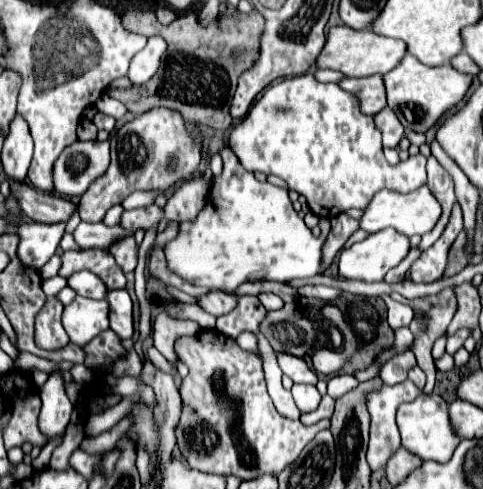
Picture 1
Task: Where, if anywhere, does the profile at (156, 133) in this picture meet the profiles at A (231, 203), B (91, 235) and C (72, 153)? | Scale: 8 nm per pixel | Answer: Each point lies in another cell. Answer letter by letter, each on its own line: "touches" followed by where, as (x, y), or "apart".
A: apart
B: touches (90, 221)
C: touches (100, 174)

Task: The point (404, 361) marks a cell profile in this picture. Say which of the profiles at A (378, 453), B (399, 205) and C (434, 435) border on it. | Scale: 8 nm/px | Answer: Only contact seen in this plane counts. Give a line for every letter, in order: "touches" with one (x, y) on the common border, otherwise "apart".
A: touches (395, 383)
B: apart
C: apart

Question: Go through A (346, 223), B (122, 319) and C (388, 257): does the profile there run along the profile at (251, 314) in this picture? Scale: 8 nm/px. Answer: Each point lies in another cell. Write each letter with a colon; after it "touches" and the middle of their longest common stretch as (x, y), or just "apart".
A: apart
B: apart
C: apart

